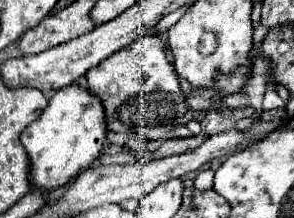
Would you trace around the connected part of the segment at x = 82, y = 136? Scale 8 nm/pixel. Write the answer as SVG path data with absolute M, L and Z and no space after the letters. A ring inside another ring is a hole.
M70 85L56 91L48 101L46 111L22 131L22 145L32 161L32 185L54 191L80 175L80 171L92 167L102 153L106 131L104 105L98 95L84 85Z

